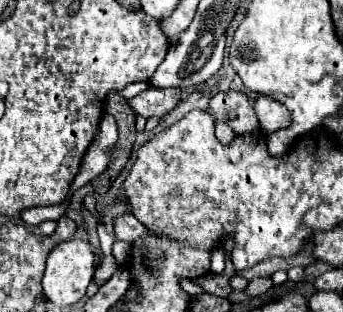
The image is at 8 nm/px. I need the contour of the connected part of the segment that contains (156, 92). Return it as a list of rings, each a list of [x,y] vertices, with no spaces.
[[[148,87],[144,93],[128,99],[130,109],[142,117],[164,117],[180,103],[180,89],[156,89]]]

